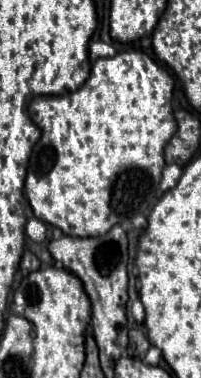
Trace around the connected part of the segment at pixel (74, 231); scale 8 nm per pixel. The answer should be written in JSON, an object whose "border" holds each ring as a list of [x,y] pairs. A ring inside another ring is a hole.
{"border":[[[121,51],[115,57],[97,59],[91,67],[89,79],[77,91],[65,93],[65,95],[37,95],[31,103],[31,107],[29,107],[29,115],[31,115],[33,123],[41,129],[41,139],[33,147],[33,153],[31,153],[31,159],[29,159],[29,169],[27,169],[27,179],[25,179],[25,195],[29,199],[29,205],[35,213],[35,217],[43,223],[59,227],[65,235],[97,237],[97,235],[105,235],[113,225],[123,223],[127,217],[133,217],[137,213],[149,213],[153,209],[153,205],[159,201],[157,189],[159,189],[159,183],[161,183],[161,171],[165,167],[163,149],[165,149],[167,141],[177,131],[172,105],[169,105],[172,100],[174,85],[175,81],[169,75],[169,71],[165,67],[161,67],[159,63],[155,63],[143,51]]]}

